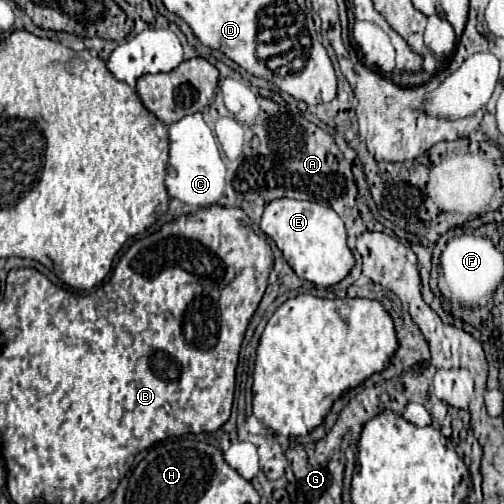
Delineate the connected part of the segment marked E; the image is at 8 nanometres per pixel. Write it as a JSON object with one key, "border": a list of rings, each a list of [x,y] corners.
{"border":[[[288,197],[274,199],[262,213],[260,229],[278,245],[296,275],[308,279],[314,285],[332,287],[340,283],[354,267],[354,255],[346,245],[344,223],[330,207]]]}

